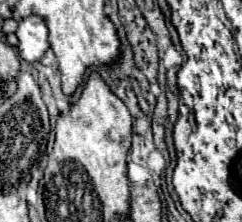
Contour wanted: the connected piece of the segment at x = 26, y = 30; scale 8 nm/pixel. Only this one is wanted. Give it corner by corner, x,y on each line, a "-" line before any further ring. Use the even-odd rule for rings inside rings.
28,16
18,24
16,36
20,40
18,50
20,56
26,62
38,62
46,50
50,48
48,44
48,28
46,22
40,16

